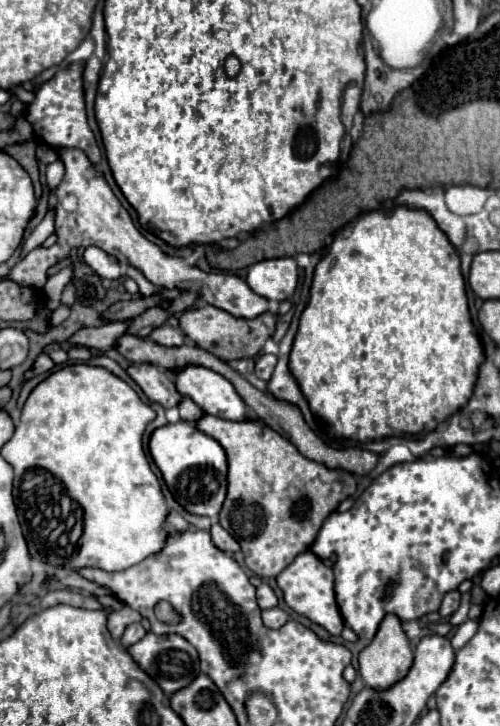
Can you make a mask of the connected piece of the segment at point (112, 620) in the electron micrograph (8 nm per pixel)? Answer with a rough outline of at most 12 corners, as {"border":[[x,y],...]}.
{"border":[[128,606],[108,612],[108,630],[118,642],[128,624],[142,616]]}

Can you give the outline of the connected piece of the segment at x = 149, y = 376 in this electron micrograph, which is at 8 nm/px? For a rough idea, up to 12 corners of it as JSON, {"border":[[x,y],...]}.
{"border":[[130,364],[128,376],[148,400],[176,406],[172,374],[158,366]]}

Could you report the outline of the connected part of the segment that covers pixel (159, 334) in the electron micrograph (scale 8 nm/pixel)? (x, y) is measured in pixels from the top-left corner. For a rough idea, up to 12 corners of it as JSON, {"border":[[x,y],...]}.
{"border":[[158,326],[150,340],[182,346],[184,334],[172,326]]}

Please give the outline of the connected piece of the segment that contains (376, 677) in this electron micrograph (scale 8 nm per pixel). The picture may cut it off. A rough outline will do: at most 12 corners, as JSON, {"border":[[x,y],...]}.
{"border":[[394,614],[360,652],[360,674],[384,690],[406,676],[412,646]]}

